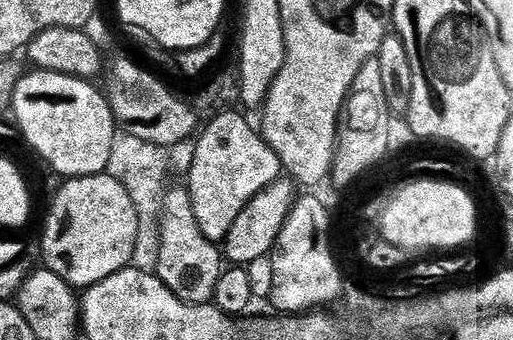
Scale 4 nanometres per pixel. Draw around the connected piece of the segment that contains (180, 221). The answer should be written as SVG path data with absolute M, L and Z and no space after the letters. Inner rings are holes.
M169 184L163 190L161 203L161 247L155 274L174 291L178 299L188 305L207 305L214 295L214 287L218 287L218 279L222 272L222 249L217 242L206 239L202 235L202 227L198 227L198 218L194 216L194 203L190 199L187 184Z

